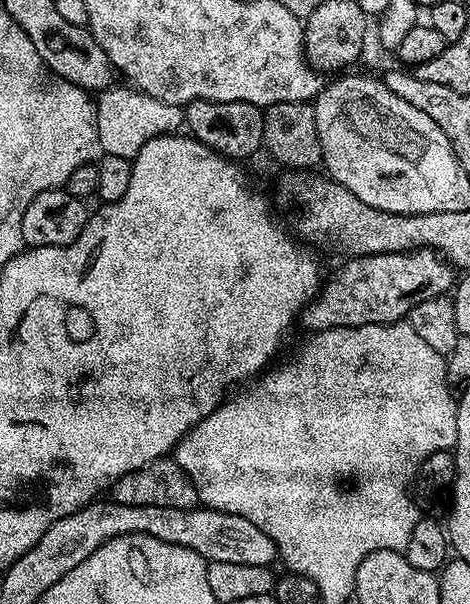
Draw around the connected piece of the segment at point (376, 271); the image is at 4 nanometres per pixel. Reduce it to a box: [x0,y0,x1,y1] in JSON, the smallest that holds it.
[302,251,454,333]

